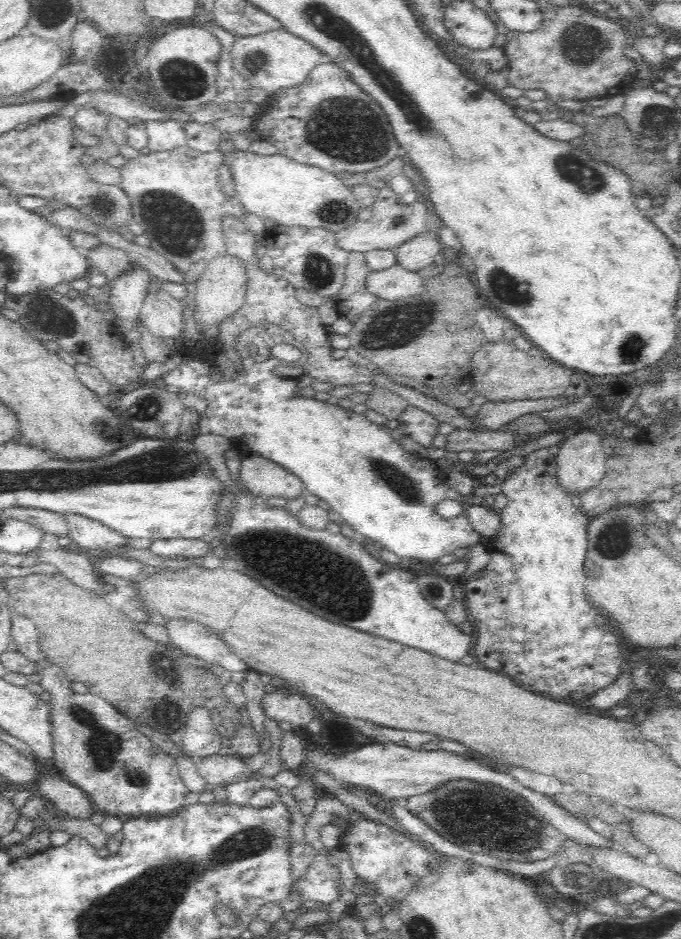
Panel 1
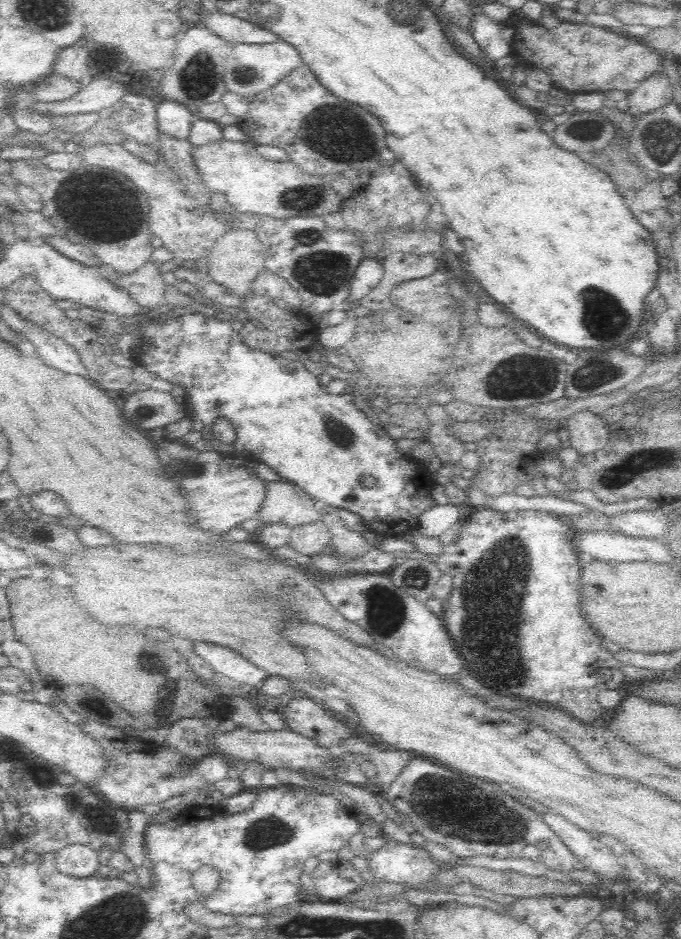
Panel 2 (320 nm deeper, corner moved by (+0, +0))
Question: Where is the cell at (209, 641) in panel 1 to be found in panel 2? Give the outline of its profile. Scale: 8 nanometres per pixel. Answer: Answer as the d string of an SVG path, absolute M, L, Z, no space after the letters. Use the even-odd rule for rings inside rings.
M200 642L200 644L193 644L192 652L208 662L218 678L225 683L248 685L255 694L268 678L262 668L258 668L234 650Z

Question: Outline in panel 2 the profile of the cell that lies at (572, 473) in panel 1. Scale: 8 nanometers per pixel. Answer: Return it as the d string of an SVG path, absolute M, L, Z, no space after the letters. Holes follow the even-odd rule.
M580 410L564 420L563 428L569 432L571 446L581 455L589 455L604 448L611 437L606 417L589 410Z

